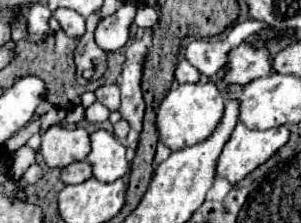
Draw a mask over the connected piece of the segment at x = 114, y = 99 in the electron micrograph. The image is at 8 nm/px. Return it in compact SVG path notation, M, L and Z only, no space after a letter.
M117 84L101 86L101 88L95 90L95 94L97 94L97 100L99 100L105 108L109 108L111 112L119 108L119 86L117 86Z

